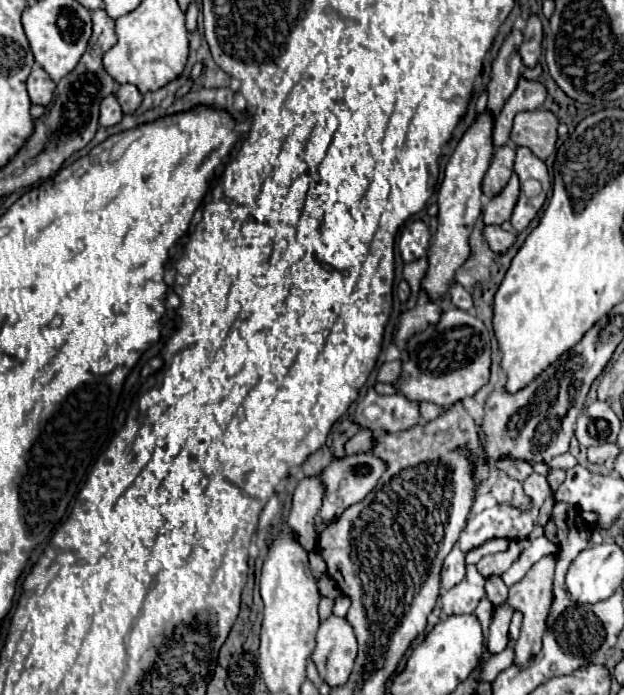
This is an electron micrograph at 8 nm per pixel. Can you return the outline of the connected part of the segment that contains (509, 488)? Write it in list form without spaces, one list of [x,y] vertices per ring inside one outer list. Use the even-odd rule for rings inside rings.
[[[499,471],[499,477],[491,489],[491,495],[499,501],[499,503],[511,503],[515,507],[523,507],[523,509],[531,509],[531,499],[527,499],[523,495],[523,487],[519,481],[509,479],[507,473]]]

